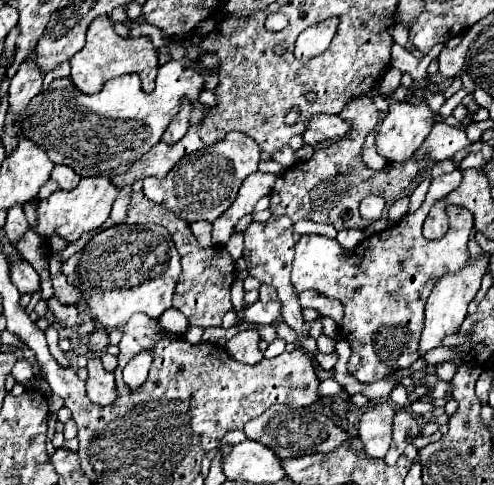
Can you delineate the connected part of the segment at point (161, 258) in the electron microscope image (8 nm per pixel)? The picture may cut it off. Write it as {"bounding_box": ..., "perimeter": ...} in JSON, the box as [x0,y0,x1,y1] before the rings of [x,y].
{"bounding_box":[61,224,181,330],"perimeter":[[[117,224],[93,234],[81,252],[61,264],[61,270],[73,286],[83,288],[83,298],[95,322],[105,330],[113,330],[125,326],[137,312],[159,318],[171,308],[181,264],[175,244],[163,226]]]}

